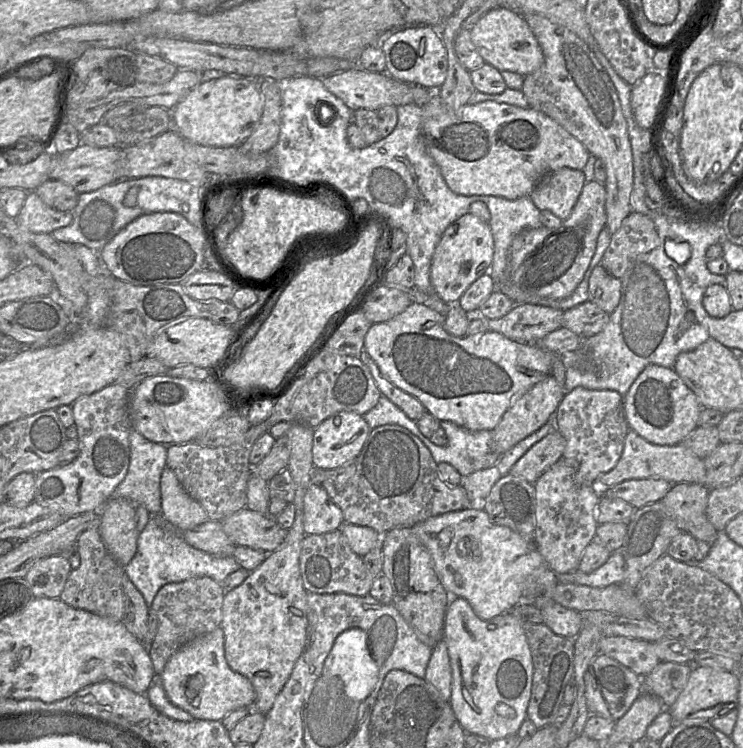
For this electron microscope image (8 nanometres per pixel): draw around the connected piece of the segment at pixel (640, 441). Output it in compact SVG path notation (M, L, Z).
M629 429L621 457L615 467L599 476L597 486L610 488L625 480L659 478L671 484L685 482L705 484L706 470L703 459L696 456L691 450L681 444L656 445L646 441L635 431Z

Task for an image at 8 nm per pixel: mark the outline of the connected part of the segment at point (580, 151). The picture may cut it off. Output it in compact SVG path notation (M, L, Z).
M437 91L420 107L426 151L456 194L516 200L529 196L547 173L564 167L583 170L590 155L561 125L532 107L483 101L454 111L443 103Z

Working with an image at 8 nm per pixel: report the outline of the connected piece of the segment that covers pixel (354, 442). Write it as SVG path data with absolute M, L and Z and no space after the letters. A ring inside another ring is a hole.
M341 411L314 429L312 462L317 469L334 469L356 461L370 428L362 415Z

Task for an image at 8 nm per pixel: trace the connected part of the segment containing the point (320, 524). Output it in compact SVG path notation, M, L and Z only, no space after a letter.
M310 484L304 496L303 530L306 535L340 530L344 524L341 509L318 484Z

